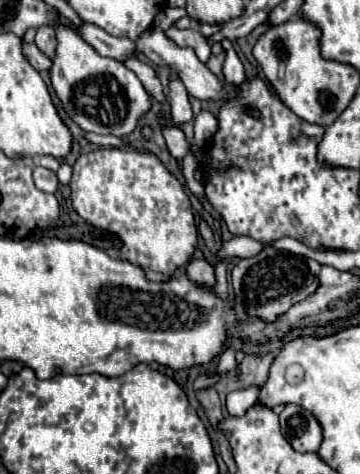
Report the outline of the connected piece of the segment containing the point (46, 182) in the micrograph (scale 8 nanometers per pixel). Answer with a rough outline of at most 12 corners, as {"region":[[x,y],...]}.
{"region":[[34,168],[34,184],[42,192],[56,192],[56,174]]}

